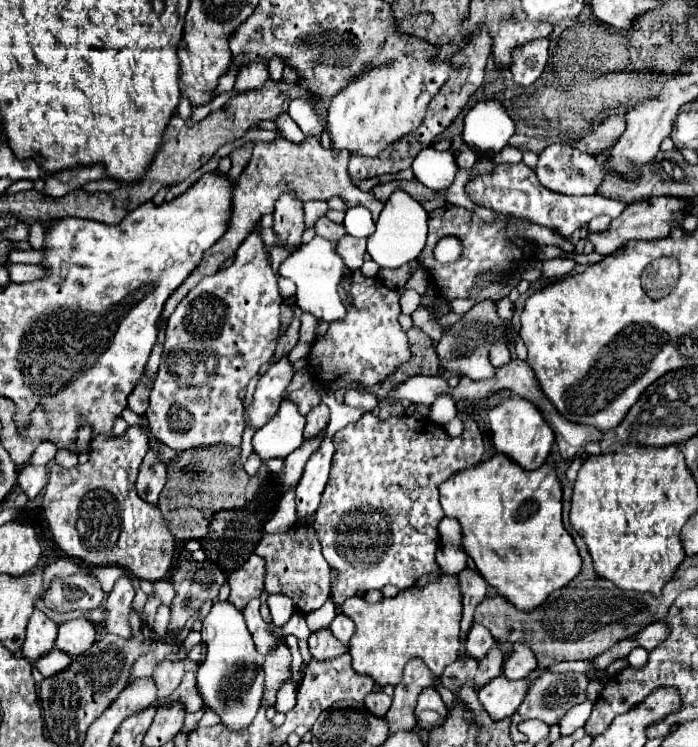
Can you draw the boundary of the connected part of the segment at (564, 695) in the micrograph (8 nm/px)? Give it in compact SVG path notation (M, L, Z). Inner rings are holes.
M544 672L530 684L530 690L514 714L514 726L518 722L538 718L546 724L558 724L558 720L576 704L584 702L584 690L588 686L586 676L576 672L554 674Z

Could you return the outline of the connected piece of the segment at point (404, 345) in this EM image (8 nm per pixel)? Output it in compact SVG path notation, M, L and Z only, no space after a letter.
M360 270L352 272L350 294L354 304L348 308L346 320L330 324L326 334L318 336L306 354L314 378L326 390L340 390L352 384L358 388L370 388L394 374L410 358L408 340L398 324L400 294L384 286L378 278L366 278Z

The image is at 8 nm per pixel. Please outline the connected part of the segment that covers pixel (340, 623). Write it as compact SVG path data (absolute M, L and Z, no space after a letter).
M342 612L336 614L336 618L332 620L330 624L330 632L342 642L342 644L348 644L350 642L350 636L354 634L354 624L350 624L348 616L344 616Z

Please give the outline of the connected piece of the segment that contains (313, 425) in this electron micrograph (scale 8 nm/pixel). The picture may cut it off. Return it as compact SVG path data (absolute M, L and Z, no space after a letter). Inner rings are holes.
M318 404L314 406L308 414L306 414L306 428L304 428L304 440L310 440L310 438L316 438L318 432L322 432L326 426L328 426L328 420L330 420L330 410L326 404Z

